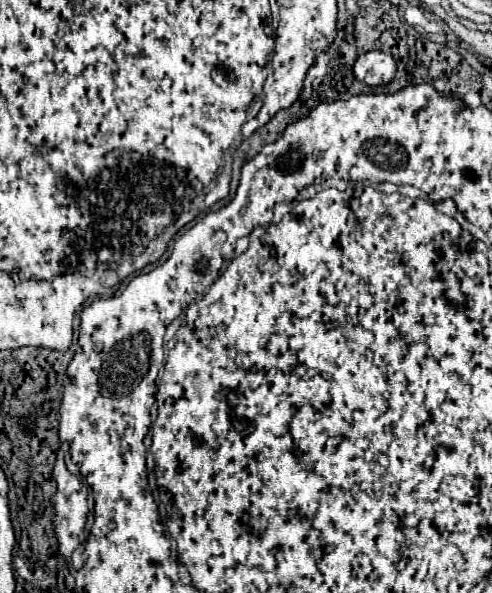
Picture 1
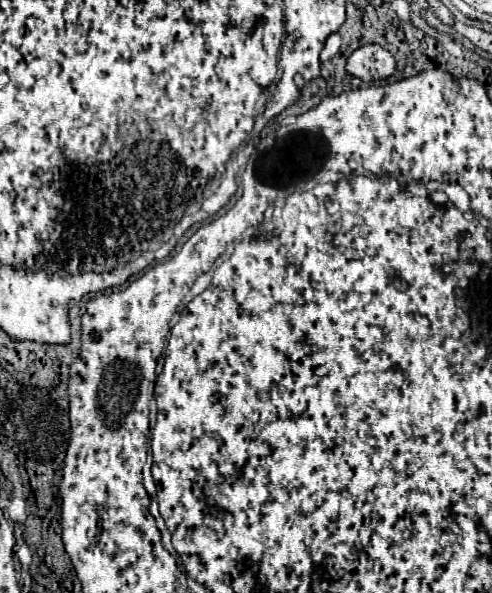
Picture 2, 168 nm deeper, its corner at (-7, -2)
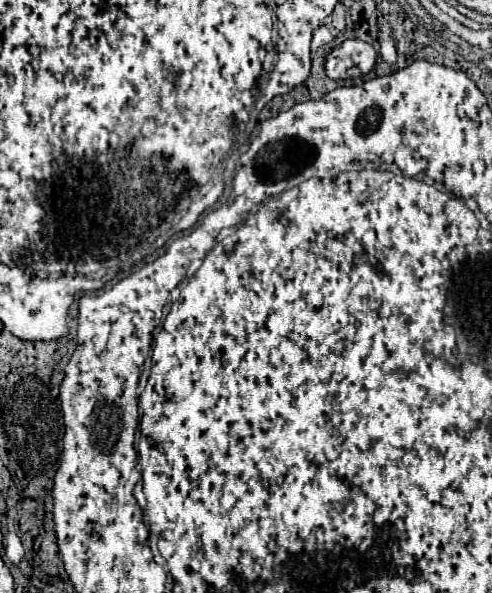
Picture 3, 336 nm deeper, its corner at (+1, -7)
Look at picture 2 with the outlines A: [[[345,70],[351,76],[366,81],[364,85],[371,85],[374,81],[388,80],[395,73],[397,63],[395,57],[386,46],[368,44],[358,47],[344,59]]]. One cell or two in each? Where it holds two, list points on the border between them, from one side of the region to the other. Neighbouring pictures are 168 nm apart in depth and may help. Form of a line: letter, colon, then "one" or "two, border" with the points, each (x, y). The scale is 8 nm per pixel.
A: one

